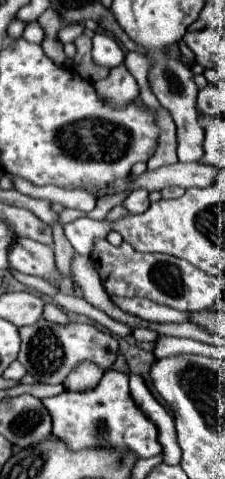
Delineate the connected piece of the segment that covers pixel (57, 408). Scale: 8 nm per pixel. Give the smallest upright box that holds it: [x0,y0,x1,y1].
[42,372,162,458]

